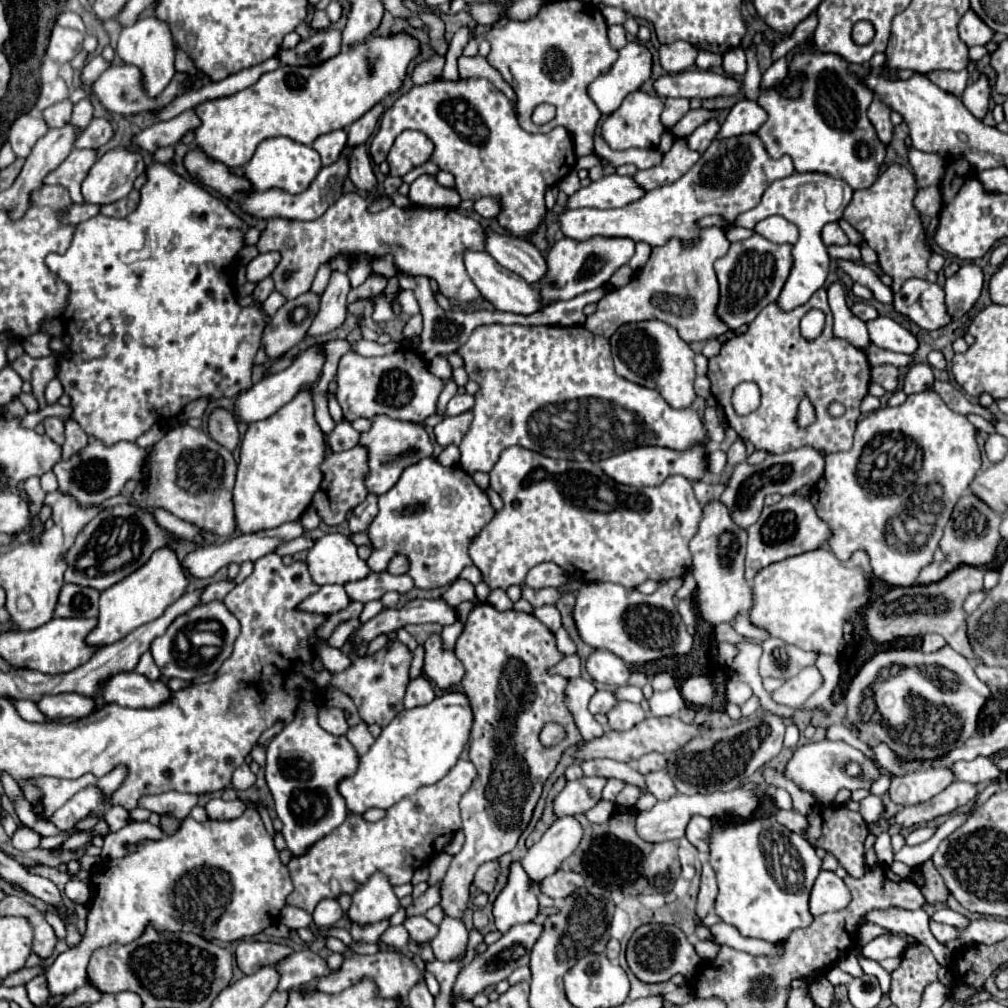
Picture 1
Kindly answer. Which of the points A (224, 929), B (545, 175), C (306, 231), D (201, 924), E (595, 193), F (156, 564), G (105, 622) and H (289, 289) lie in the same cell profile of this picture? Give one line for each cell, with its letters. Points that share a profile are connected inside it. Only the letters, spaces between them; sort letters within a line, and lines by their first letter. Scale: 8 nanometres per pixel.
A D
B
C H
E
F G

